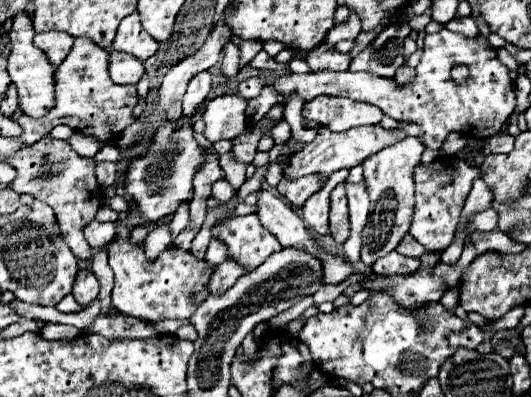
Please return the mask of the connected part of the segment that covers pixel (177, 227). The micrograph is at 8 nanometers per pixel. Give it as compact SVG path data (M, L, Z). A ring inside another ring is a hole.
M181 204L177 209L177 212L173 215L170 222L170 231L171 231L171 245L174 244L174 240L177 235L184 230L185 227L189 224L190 214L189 214L189 204Z

